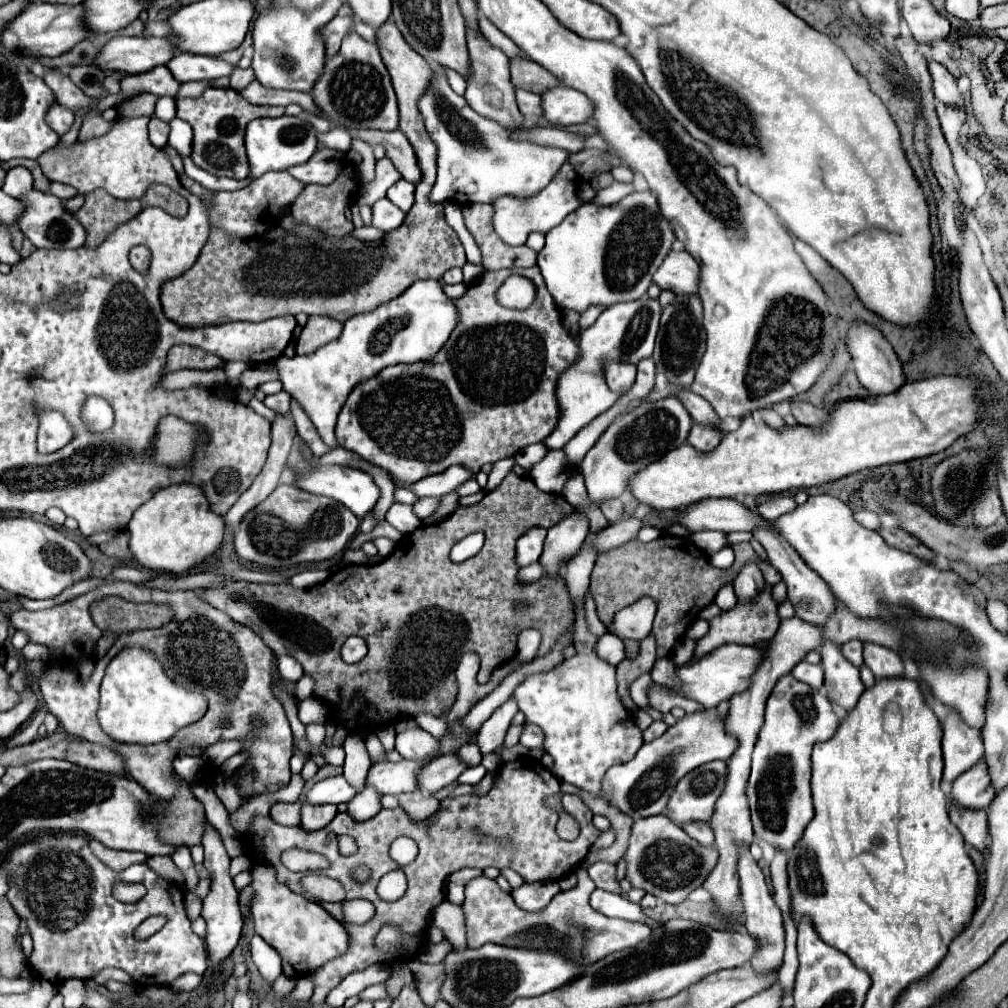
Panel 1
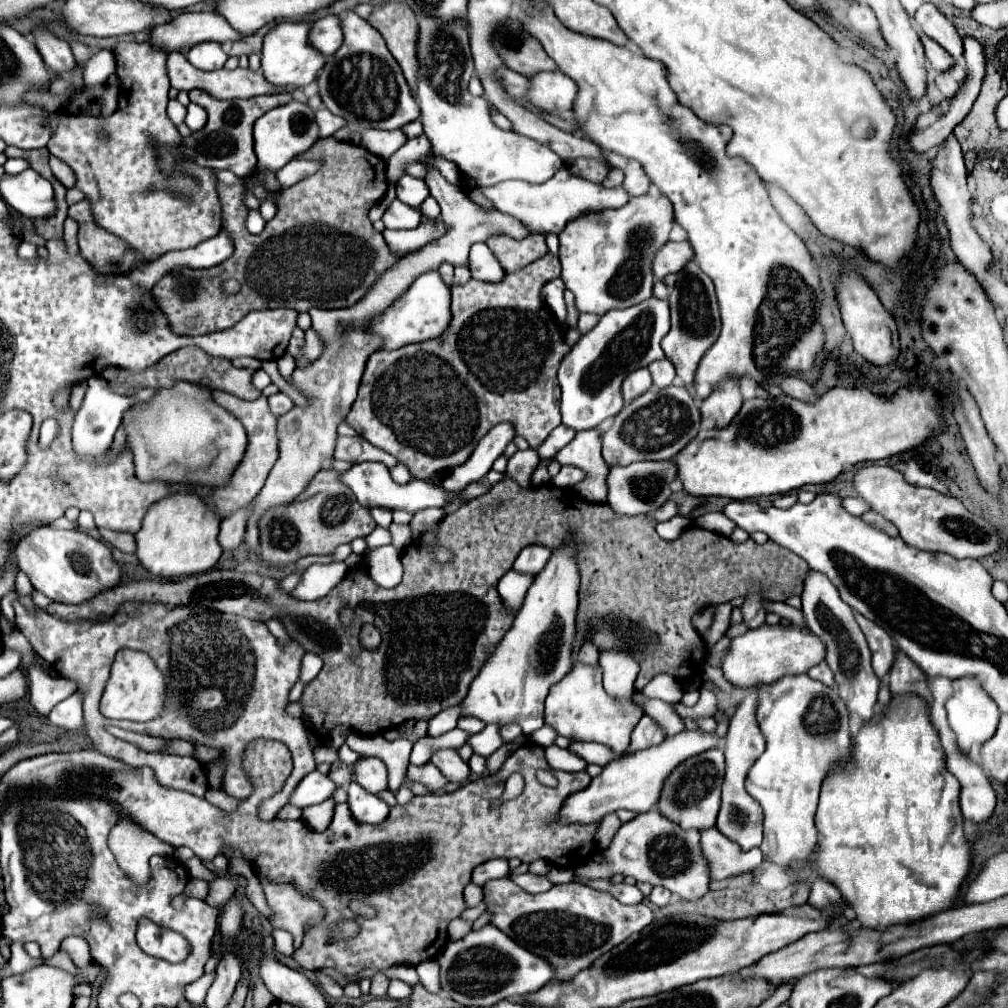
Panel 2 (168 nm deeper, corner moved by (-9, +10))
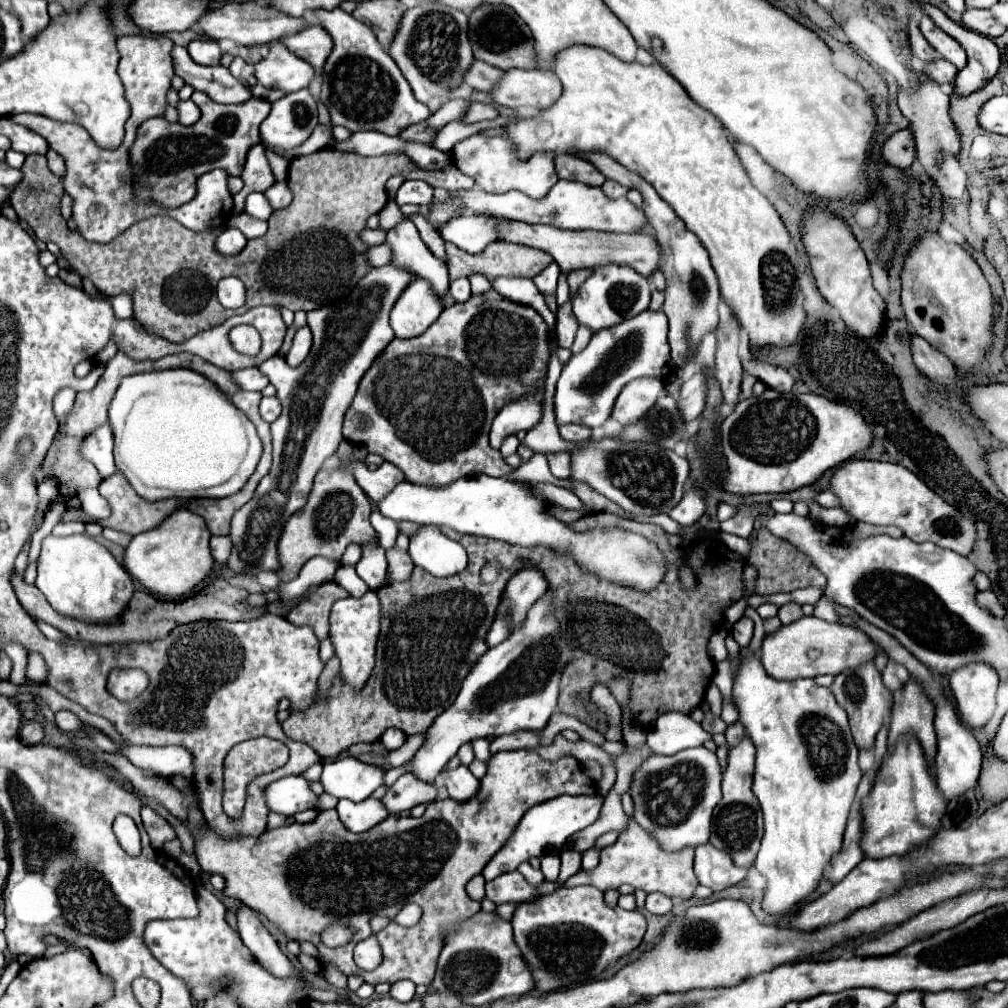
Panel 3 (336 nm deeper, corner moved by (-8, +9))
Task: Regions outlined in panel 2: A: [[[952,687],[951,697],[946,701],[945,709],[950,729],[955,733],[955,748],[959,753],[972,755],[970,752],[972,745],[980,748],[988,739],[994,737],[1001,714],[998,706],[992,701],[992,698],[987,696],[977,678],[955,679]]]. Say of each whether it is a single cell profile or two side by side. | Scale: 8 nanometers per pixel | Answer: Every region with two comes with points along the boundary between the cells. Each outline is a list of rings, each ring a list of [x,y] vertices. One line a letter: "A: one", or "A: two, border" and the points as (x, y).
A: one

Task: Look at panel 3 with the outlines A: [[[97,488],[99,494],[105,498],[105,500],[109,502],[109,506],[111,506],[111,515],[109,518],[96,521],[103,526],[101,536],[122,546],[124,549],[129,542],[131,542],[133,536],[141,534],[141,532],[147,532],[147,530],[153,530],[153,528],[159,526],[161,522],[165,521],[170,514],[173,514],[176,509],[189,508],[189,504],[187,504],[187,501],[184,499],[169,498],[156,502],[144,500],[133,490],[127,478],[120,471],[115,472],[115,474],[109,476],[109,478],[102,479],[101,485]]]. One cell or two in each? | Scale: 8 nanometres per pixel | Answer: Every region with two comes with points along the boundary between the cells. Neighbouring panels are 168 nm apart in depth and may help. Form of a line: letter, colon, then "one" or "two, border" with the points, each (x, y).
A: two, border (103, 527), (108, 526), (126, 531), (132, 536)

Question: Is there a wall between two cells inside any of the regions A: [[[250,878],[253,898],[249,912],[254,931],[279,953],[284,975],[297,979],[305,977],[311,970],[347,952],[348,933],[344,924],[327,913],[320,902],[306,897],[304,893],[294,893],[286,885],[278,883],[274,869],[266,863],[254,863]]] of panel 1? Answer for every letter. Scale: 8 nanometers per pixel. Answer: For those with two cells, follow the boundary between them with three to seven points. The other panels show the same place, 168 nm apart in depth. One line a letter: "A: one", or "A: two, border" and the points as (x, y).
A: one

